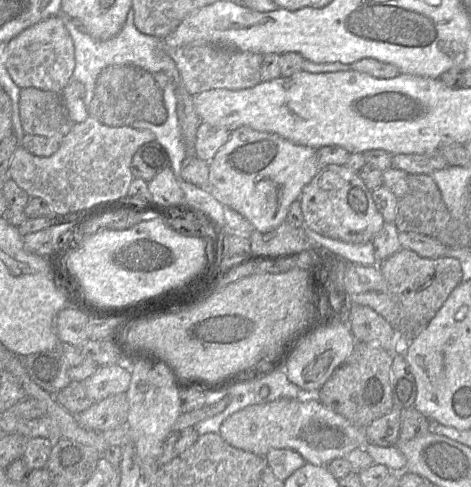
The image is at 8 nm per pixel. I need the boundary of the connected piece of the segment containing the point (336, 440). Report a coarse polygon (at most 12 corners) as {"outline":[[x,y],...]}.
{"outline":[[314,396],[247,406],[220,426],[231,446],[327,464],[367,443]]}

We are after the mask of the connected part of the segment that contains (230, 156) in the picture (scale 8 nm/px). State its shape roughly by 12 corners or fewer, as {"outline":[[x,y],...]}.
{"outline":[[241,126],[210,190],[260,232],[286,221],[316,150]]}

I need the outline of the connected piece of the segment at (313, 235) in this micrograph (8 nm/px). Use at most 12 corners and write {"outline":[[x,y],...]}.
{"outline":[[309,228],[306,236],[338,258],[378,266],[372,242],[351,244]]}

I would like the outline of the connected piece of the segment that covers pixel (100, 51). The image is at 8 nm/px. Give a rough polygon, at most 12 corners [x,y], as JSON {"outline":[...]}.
{"outline":[[130,9],[108,40],[79,32],[60,14],[75,52],[73,80],[89,108],[100,73],[109,66],[162,71],[163,44],[134,25]]}

